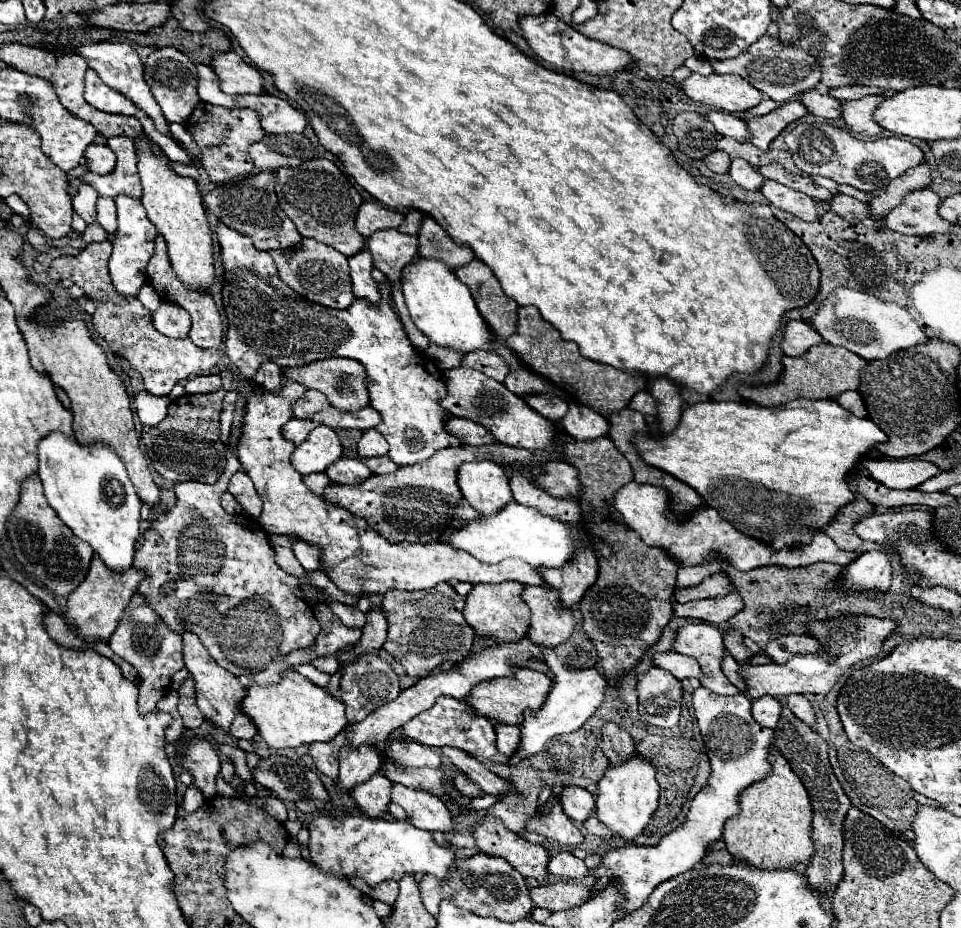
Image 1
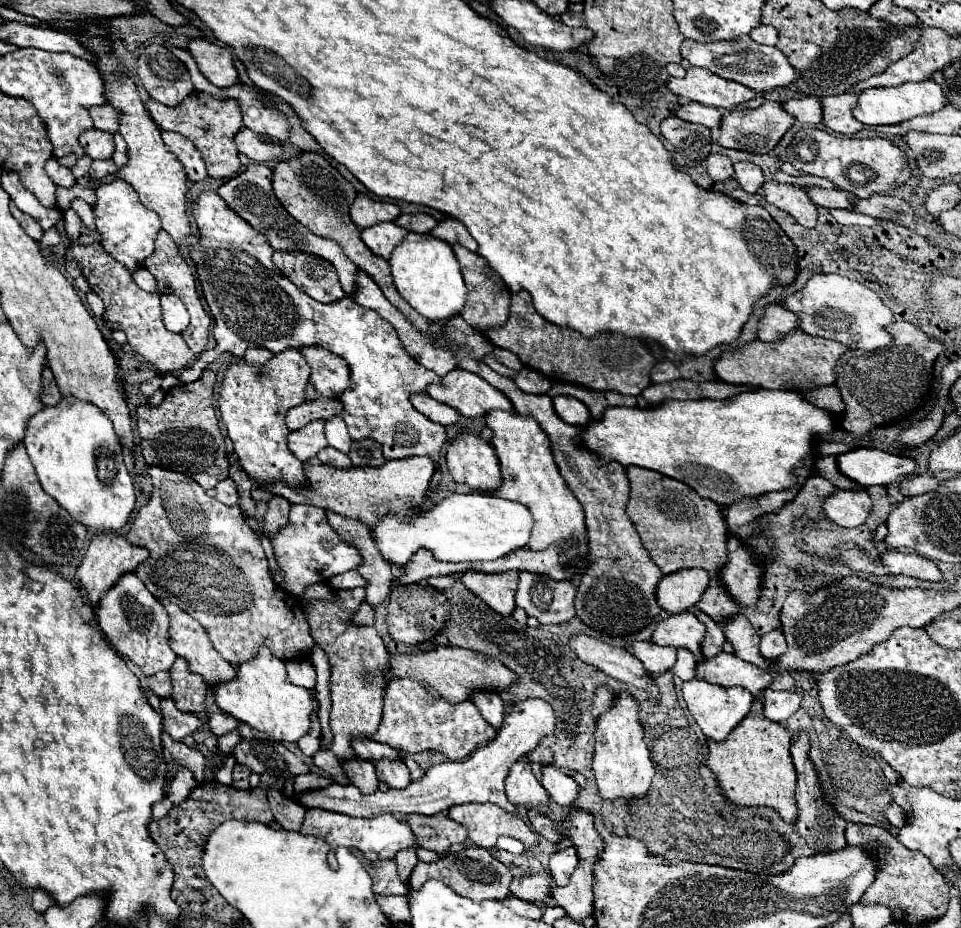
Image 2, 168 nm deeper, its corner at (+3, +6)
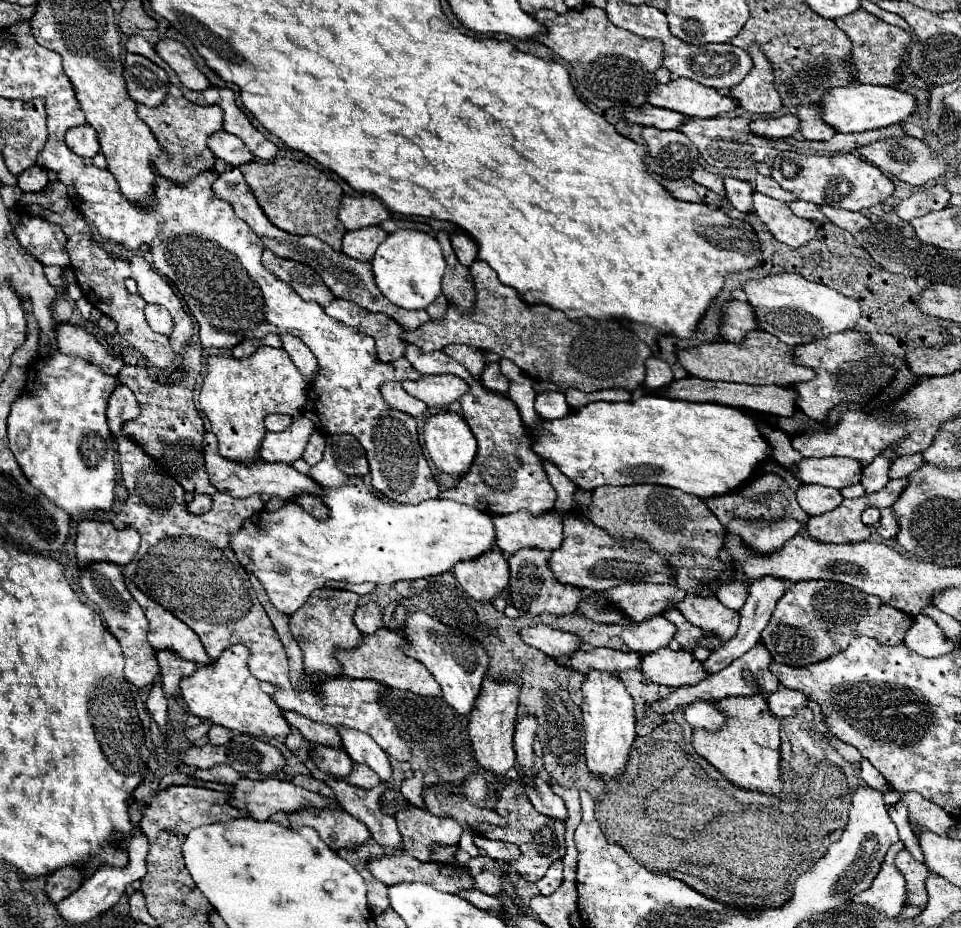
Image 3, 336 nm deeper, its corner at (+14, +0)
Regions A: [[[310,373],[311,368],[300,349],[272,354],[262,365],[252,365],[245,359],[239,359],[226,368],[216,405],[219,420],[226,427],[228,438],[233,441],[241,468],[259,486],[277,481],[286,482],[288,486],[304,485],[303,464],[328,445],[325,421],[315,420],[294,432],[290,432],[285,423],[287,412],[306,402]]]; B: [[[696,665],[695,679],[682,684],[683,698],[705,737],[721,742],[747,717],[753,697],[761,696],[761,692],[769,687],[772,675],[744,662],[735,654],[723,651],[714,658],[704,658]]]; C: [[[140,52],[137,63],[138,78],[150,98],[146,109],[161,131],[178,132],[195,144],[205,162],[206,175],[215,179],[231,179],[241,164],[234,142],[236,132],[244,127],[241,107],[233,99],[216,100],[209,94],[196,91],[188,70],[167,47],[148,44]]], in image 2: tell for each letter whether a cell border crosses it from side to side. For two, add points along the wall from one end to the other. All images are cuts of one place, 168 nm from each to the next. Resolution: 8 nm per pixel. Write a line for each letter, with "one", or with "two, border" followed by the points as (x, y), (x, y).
A: two, border (289, 430), (286, 436), (286, 445), (299, 460), (304, 462)
B: two, border (695, 678), (701, 678), (727, 687), (742, 686), (753, 696)
C: two, border (195, 91), (191, 91), (173, 106), (165, 105), (150, 98)

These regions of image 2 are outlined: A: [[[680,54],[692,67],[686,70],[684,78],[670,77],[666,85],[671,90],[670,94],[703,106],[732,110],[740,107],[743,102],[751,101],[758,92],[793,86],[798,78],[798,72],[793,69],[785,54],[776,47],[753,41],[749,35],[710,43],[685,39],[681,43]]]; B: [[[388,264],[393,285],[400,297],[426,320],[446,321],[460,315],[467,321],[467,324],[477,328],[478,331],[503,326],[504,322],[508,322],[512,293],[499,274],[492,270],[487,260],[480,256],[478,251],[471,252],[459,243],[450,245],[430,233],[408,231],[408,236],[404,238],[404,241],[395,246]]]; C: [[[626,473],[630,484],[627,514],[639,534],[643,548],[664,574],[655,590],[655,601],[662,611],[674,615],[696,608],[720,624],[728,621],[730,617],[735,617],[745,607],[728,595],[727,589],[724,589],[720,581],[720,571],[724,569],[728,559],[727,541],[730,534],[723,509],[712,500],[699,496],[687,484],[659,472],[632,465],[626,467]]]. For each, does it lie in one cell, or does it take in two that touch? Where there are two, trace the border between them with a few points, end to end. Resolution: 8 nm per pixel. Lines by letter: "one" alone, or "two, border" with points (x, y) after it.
A: two, border (692, 67), (705, 67), (722, 77), (746, 85), (756, 92)
B: two, border (452, 245), (452, 252), (459, 264), (466, 288), (460, 314)
C: two, border (664, 575), (692, 567), (701, 567), (709, 574), (708, 584), (695, 607)

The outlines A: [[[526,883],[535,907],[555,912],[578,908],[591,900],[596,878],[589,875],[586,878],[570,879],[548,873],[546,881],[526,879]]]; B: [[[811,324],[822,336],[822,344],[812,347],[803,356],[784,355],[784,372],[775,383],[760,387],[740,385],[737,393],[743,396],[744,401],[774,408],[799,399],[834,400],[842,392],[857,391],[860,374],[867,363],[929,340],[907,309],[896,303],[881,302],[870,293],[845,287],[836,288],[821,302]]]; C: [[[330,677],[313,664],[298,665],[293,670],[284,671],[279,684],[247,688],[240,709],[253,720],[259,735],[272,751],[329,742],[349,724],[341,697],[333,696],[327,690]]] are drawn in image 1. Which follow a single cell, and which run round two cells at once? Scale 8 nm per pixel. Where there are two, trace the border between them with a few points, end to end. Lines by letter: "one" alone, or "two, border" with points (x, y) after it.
A: one
B: two, border (823, 341), (843, 346), (867, 362)
C: two, border (293, 670), (298, 671), (317, 685), (326, 688)

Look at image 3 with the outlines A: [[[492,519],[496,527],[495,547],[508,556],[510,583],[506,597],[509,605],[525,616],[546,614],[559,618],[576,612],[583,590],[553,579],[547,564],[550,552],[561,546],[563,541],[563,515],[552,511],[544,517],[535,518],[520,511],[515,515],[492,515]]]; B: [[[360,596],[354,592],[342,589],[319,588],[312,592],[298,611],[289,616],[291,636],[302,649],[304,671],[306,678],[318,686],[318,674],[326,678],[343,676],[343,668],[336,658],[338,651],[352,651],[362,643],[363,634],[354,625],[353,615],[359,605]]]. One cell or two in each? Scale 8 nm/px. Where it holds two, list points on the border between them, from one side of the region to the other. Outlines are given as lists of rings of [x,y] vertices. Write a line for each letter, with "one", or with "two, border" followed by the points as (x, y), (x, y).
A: two, border (549, 552), (547, 550), (524, 547), (508, 556)
B: one

